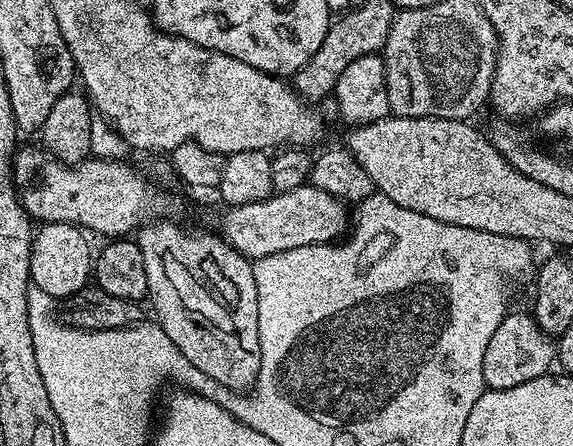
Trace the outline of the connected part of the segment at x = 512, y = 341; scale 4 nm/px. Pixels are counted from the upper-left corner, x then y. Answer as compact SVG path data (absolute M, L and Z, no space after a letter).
M508 311L501 326L497 326L493 338L489 338L489 346L485 346L484 385L491 390L509 390L513 386L521 386L521 382L546 376L552 371L556 356L557 348L552 337L544 336L534 315L527 313L526 316L523 312Z

